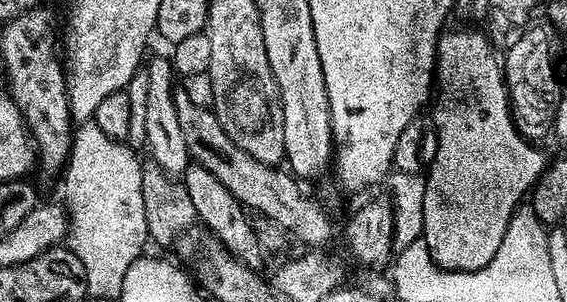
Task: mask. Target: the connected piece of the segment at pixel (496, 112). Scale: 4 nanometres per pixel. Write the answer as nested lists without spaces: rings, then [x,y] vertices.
[[[462,27],[466,29],[454,29],[443,32],[438,39],[438,64],[436,66],[436,96],[433,98],[434,121],[438,124],[438,150],[434,153],[434,162],[430,165],[430,173],[426,177],[426,190],[424,191],[424,211],[423,211],[423,231],[422,237],[426,242],[428,251],[432,259],[442,269],[459,269],[461,273],[476,271],[484,267],[496,255],[496,247],[504,235],[504,231],[510,222],[510,216],[515,209],[523,204],[524,198],[533,190],[539,181],[539,177],[547,170],[548,157],[545,157],[534,145],[529,145],[527,138],[519,133],[517,129],[511,127],[512,118],[508,108],[508,98],[506,96],[506,83],[502,76],[502,62],[495,46],[489,36],[478,27]]]

